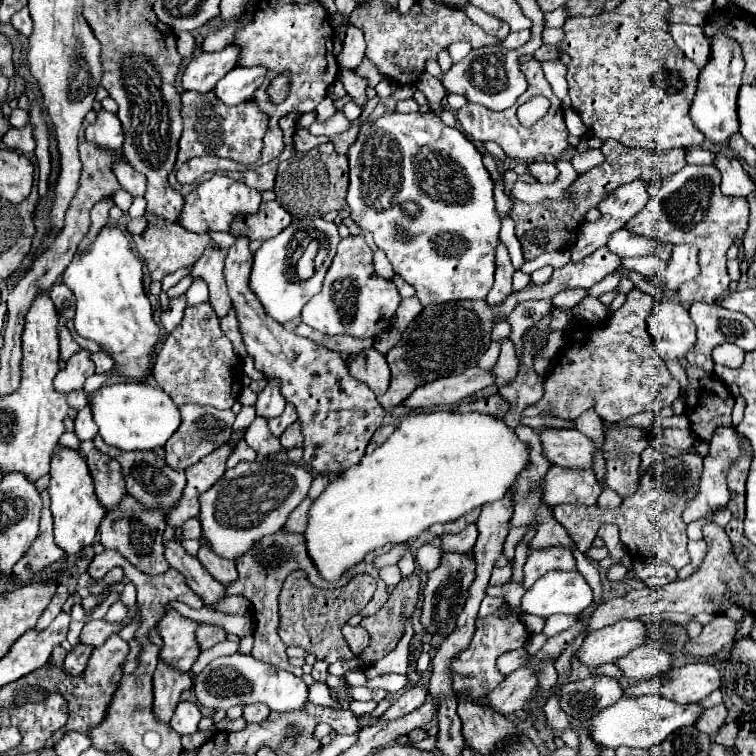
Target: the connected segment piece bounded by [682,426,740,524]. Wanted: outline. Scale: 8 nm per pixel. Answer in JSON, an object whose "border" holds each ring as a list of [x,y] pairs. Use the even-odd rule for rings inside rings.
{"border":[[[720,426],[716,428],[712,440],[708,442],[710,450],[708,456],[704,458],[704,470],[702,470],[702,478],[700,478],[700,492],[698,496],[688,504],[688,508],[682,514],[682,520],[688,524],[692,520],[698,520],[702,516],[706,516],[712,508],[718,506],[726,506],[730,500],[730,492],[728,492],[728,482],[726,482],[726,472],[728,468],[736,462],[736,456],[740,456],[740,440],[738,440],[738,432],[734,426]]]}

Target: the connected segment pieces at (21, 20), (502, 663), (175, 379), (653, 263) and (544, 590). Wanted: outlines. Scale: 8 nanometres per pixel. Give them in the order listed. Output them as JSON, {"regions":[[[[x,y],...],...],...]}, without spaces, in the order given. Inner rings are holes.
{"regions":[[[[27,6],[12,16],[12,26],[18,32],[22,32],[24,36],[30,36],[32,34],[32,19]]],[[[512,650],[506,652],[497,660],[498,669],[502,674],[508,675],[526,662],[526,656],[528,656],[526,650]]],[[[198,304],[186,308],[180,326],[166,336],[160,352],[154,360],[154,380],[158,386],[172,396],[172,400],[182,404],[210,404],[214,408],[232,408],[240,396],[242,384],[238,380],[240,358],[234,354],[230,340],[220,330],[220,320],[216,318],[210,304]]],[[[648,255],[635,258],[624,258],[622,266],[634,272],[640,272],[642,276],[656,276],[667,268],[667,261],[656,256]]],[[[552,570],[522,598],[522,612],[548,618],[552,614],[578,616],[592,602],[592,588],[580,572]]]]}

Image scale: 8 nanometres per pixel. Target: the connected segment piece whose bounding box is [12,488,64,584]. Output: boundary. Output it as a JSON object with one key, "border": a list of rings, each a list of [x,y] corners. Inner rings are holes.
{"border":[[[48,488],[40,496],[44,502],[42,518],[40,518],[40,532],[36,540],[30,544],[28,552],[16,562],[14,572],[12,572],[18,584],[30,582],[38,572],[42,572],[44,568],[48,568],[50,564],[58,562],[64,556],[64,552],[54,542],[54,534],[52,534],[52,512],[48,506]]]}

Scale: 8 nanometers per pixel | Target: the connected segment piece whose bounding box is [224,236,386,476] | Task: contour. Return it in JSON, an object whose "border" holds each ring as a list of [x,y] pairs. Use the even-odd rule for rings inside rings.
{"border":[[[240,236],[228,250],[224,276],[246,350],[266,378],[280,380],[280,392],[296,406],[304,434],[304,464],[316,474],[342,474],[346,468],[362,460],[366,444],[382,426],[386,412],[376,402],[374,392],[350,376],[338,352],[286,330],[282,324],[272,320],[264,308],[260,308],[260,300],[256,300],[256,296],[252,296],[252,288],[248,288],[250,270],[252,252],[248,250],[248,238]]]}

